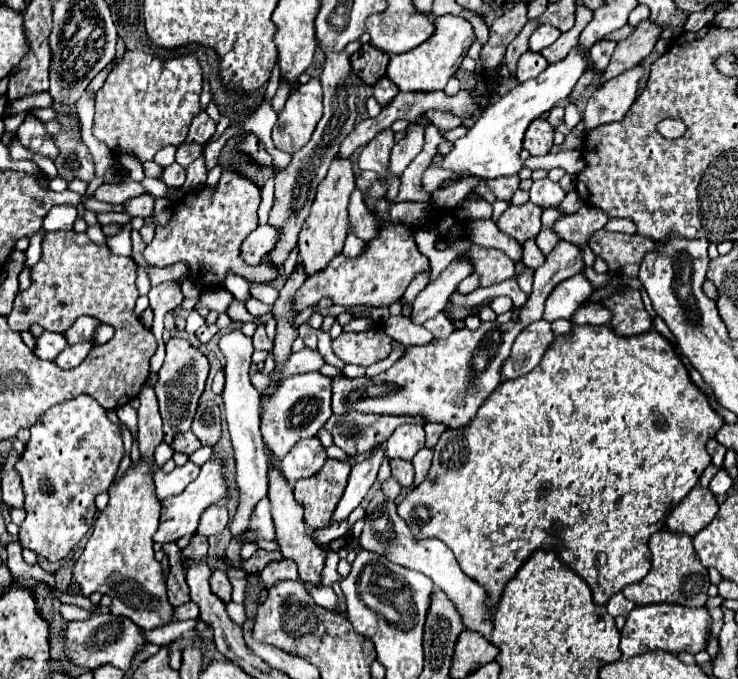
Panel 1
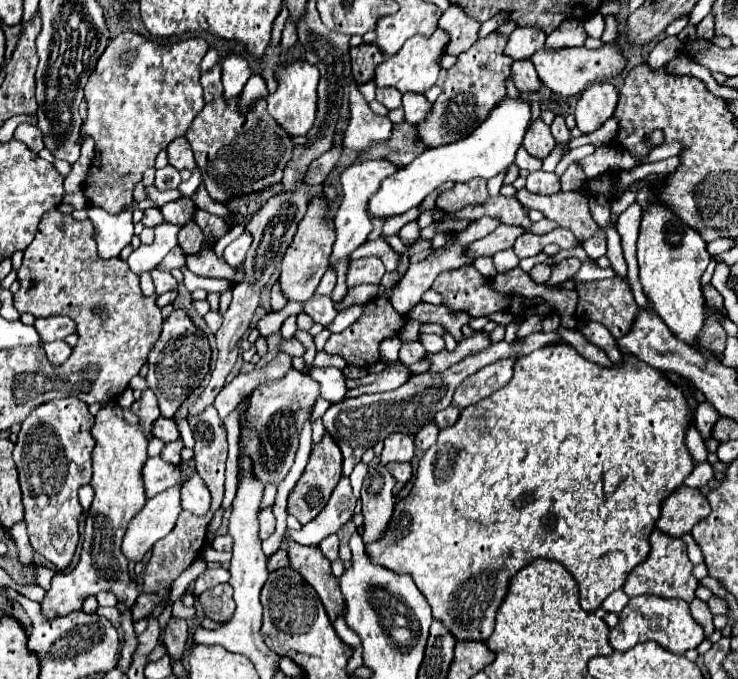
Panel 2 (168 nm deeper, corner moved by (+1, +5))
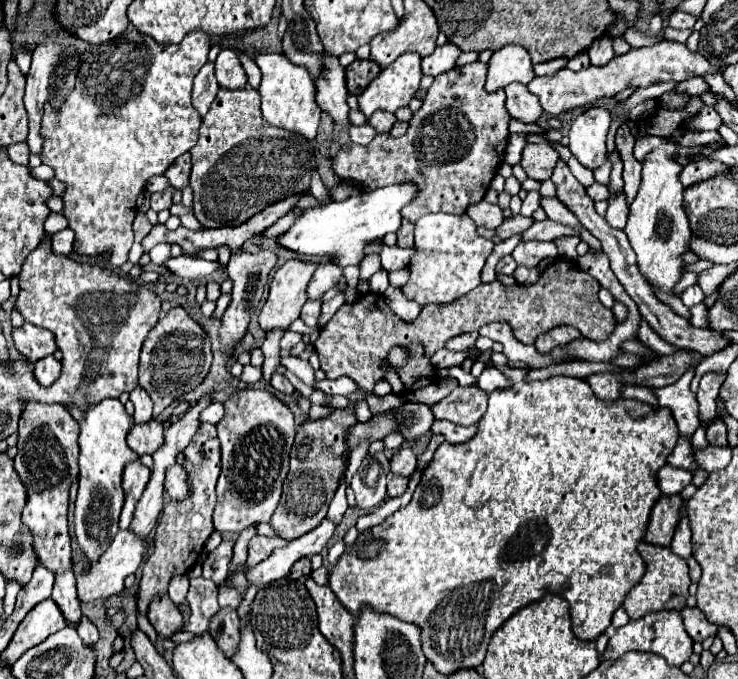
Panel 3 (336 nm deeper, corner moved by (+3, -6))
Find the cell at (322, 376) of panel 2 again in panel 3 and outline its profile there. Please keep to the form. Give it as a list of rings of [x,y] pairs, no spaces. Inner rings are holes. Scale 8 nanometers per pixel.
[[[286,356],[286,358],[282,358],[282,366],[286,366],[290,372],[294,372],[304,384],[308,384],[308,386],[314,386],[316,384],[314,368],[306,360],[294,358],[294,356]]]

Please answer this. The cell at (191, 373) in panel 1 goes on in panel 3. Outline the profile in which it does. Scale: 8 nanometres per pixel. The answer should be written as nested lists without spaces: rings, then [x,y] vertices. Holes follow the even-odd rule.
[[[182,306],[172,308],[148,334],[140,354],[140,386],[146,388],[158,416],[174,400],[194,390],[206,378],[212,364],[210,340],[200,324],[196,324]]]

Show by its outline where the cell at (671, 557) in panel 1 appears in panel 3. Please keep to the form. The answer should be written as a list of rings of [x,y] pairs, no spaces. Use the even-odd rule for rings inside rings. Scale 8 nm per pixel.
[[[642,542],[638,546],[640,556],[644,558],[648,570],[642,576],[642,580],[626,594],[624,598],[624,610],[630,618],[642,618],[648,612],[656,610],[682,610],[688,600],[688,588],[690,588],[690,576],[688,576],[688,564],[680,556],[676,556],[670,548],[654,546],[648,542]]]

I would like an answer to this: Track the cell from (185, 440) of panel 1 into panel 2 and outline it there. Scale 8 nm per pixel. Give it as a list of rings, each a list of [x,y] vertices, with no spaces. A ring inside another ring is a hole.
[[[158,417],[158,421],[154,421],[152,435],[158,437],[158,439],[162,439],[164,443],[168,443],[168,441],[176,441],[176,439],[180,437],[174,419],[166,419],[166,417]]]

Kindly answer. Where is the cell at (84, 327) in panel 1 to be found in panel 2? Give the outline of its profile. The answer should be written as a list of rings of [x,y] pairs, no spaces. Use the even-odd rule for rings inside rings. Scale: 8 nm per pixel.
[[[40,317],[34,321],[34,329],[38,329],[42,343],[48,343],[76,333],[76,323],[70,317]]]

